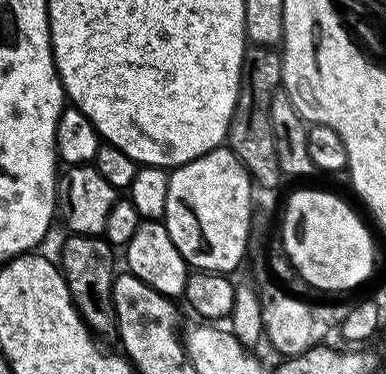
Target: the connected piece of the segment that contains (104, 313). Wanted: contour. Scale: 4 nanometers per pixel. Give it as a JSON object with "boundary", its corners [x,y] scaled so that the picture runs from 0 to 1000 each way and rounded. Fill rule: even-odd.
{"boundary":[[[184,626],[161,660],[155,709],[179,762],[181,791],[202,840],[251,898],[293,896],[308,882],[308,856],[293,799],[293,767],[301,738],[295,666],[272,636]]]}

